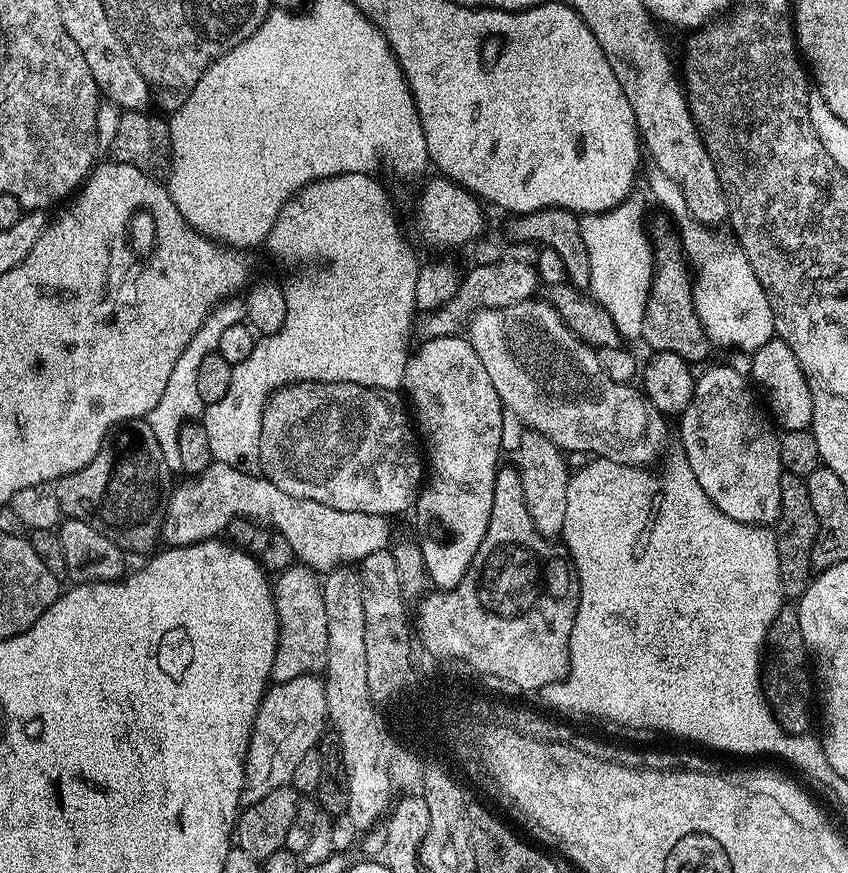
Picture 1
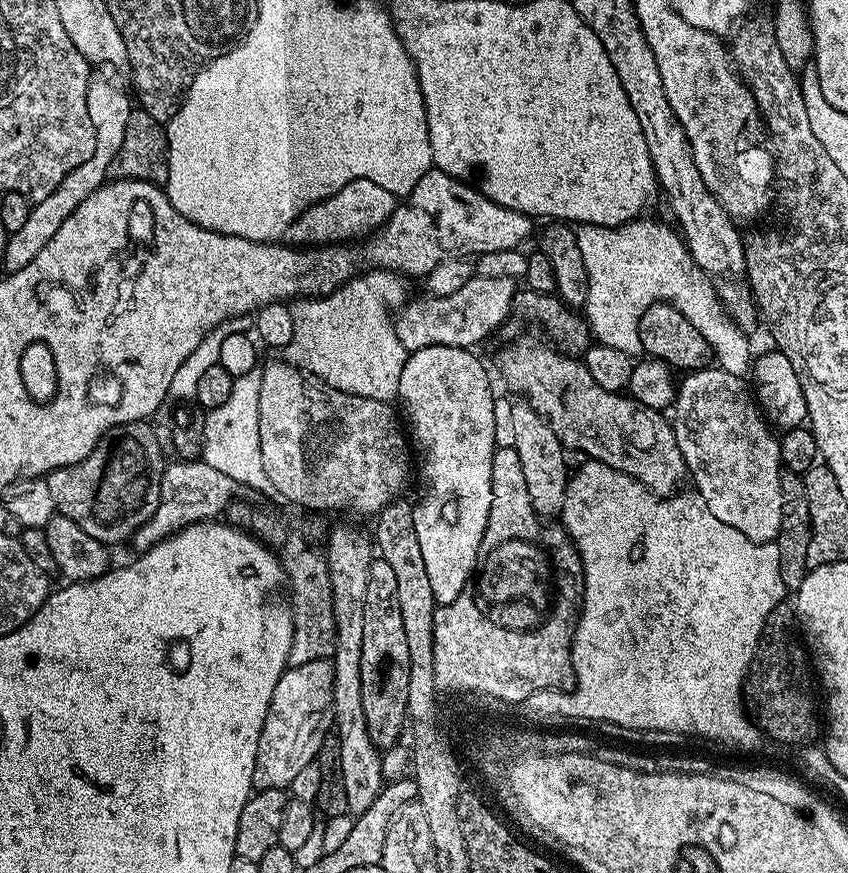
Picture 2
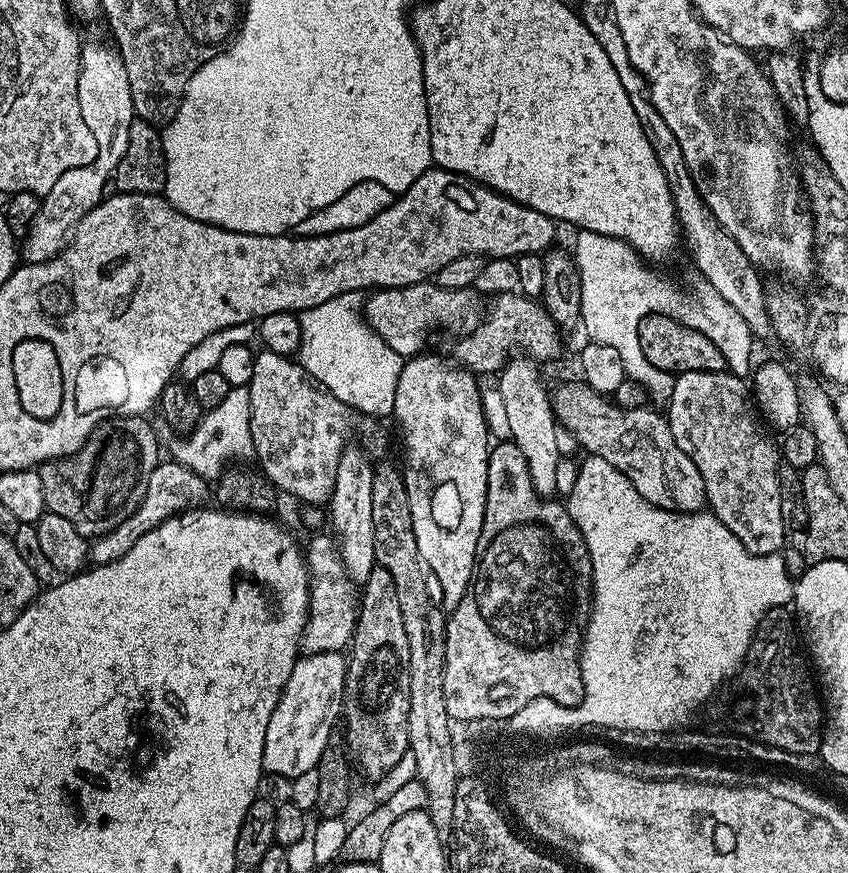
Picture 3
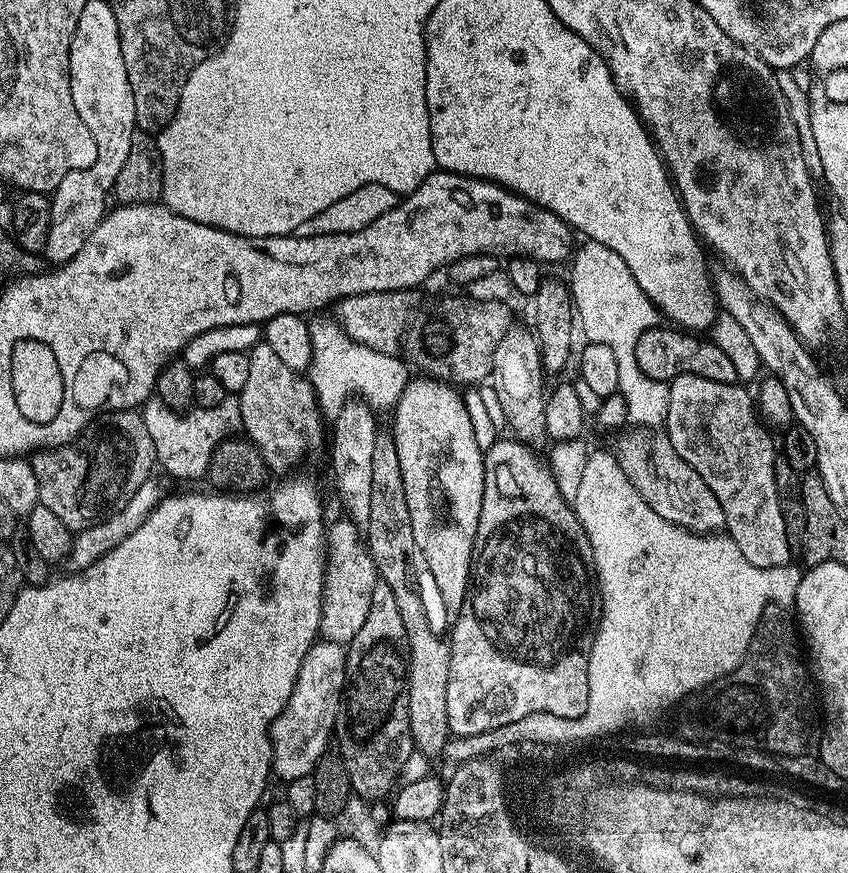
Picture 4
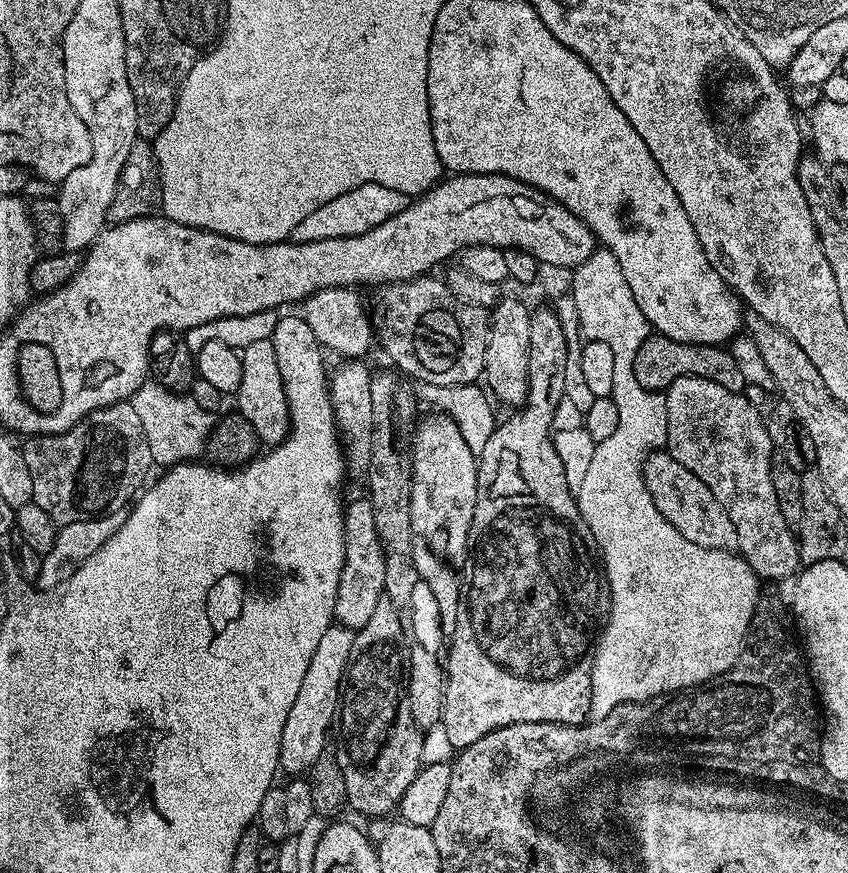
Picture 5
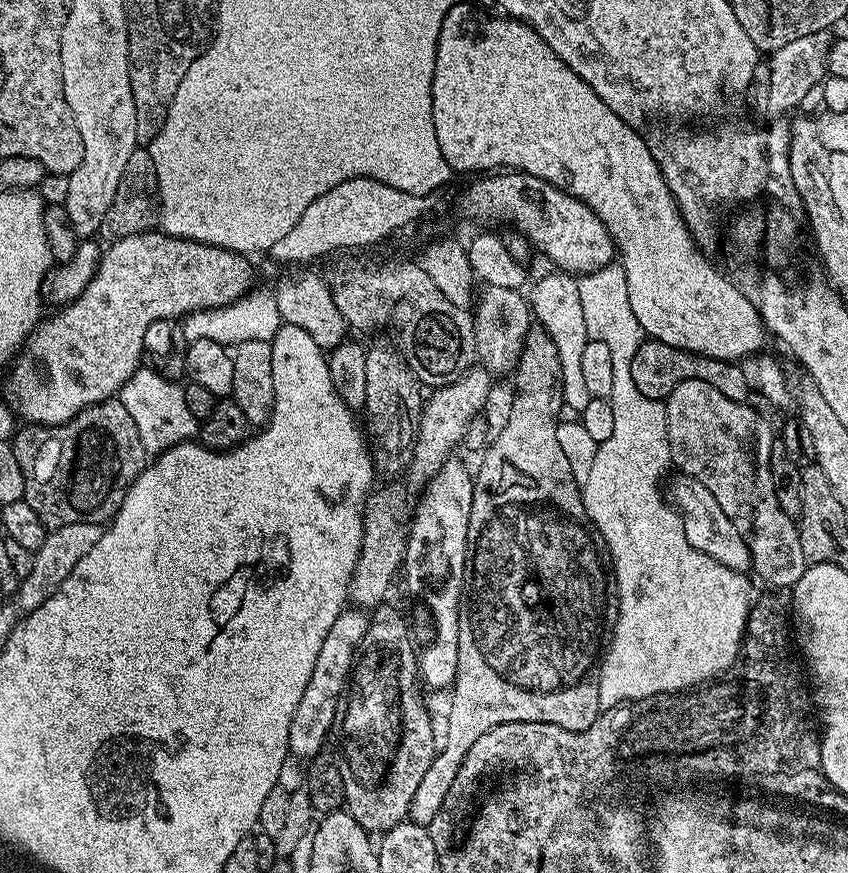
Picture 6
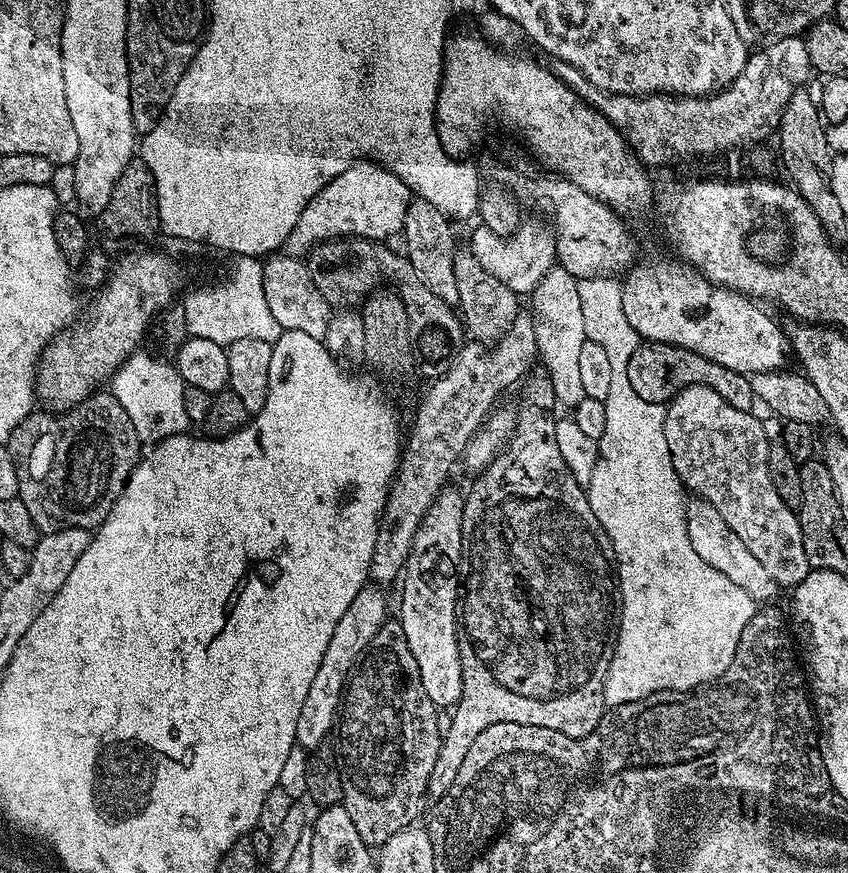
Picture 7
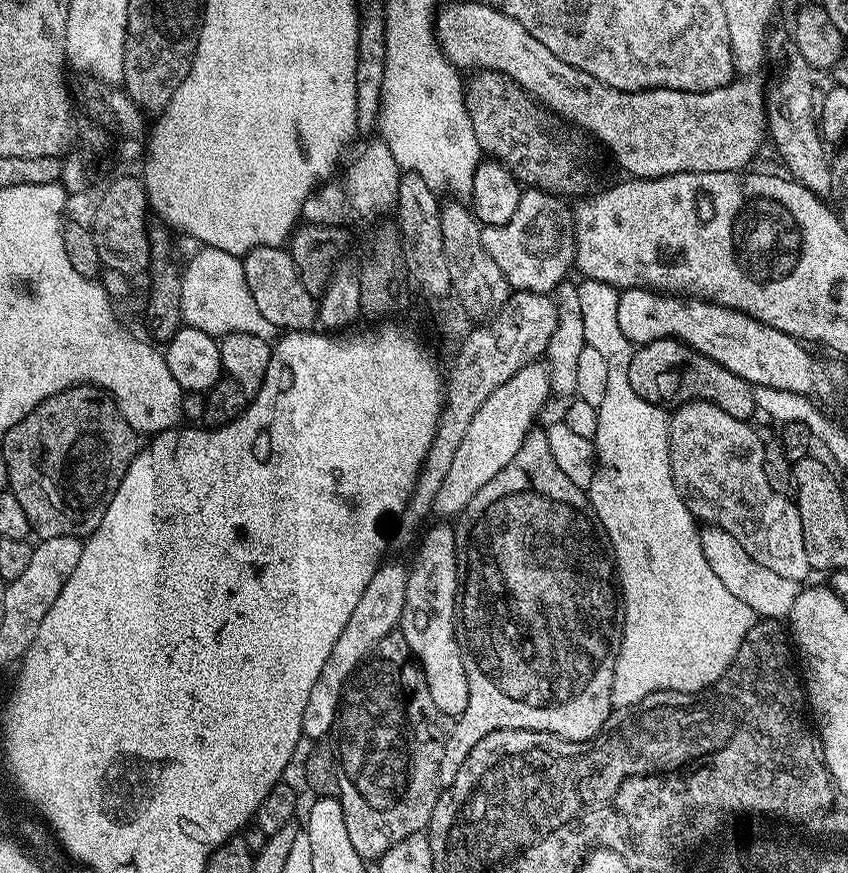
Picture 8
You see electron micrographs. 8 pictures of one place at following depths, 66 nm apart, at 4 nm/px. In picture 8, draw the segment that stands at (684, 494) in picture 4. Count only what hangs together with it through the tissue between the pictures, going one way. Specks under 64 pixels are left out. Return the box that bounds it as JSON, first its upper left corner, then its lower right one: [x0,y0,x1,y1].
[700,527,802,621]

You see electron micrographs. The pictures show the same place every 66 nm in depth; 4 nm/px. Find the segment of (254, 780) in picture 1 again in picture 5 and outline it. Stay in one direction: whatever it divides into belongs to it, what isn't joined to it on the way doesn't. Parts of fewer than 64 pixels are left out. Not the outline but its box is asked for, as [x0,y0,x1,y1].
[280,626,353,774]

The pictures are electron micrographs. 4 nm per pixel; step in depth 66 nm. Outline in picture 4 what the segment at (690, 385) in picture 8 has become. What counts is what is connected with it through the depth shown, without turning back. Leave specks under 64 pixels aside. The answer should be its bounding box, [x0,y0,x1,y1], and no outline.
[635,326,738,383]

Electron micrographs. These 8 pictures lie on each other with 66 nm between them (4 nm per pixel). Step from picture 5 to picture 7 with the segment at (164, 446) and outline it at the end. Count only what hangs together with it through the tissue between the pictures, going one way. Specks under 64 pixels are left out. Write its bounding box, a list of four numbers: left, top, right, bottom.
[110,350,190,442]

